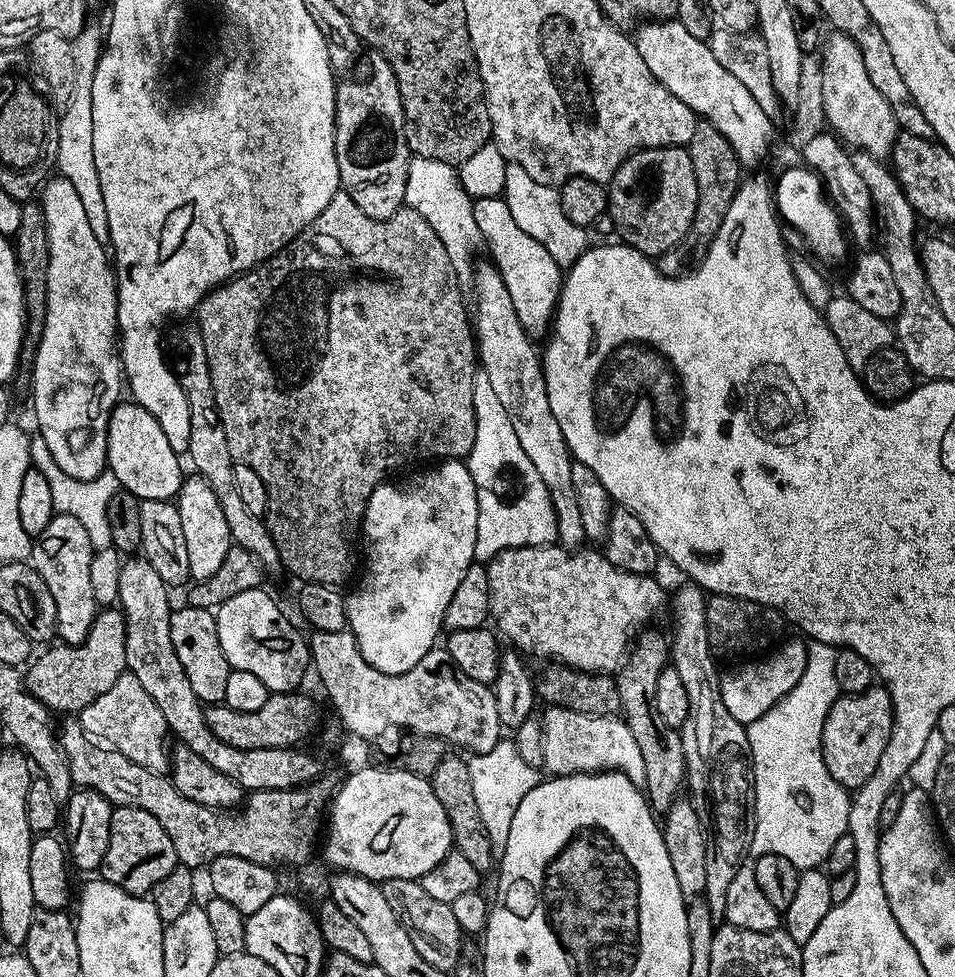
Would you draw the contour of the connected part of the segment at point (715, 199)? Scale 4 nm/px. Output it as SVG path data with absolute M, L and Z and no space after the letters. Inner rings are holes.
M697 119L694 126L694 138L686 145L690 154L690 162L694 166L694 182L698 187L698 202L695 204L694 218L690 230L679 243L660 257L657 257L657 268L664 276L685 275L692 267L693 260L708 251L721 223L724 221L726 210L733 201L734 194L740 187L742 180L742 165L734 154L734 146L726 142L722 130L708 120Z

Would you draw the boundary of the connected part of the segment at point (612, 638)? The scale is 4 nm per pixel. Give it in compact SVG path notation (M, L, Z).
M559 543L543 544L542 546L526 546L525 548L511 548L505 552L497 554L493 560L487 561L486 567L488 577L490 578L490 616L498 627L504 631L504 636L509 640L508 644L513 649L519 650L525 657L537 656L540 660L557 660L557 665L565 668L574 668L578 672L591 672L593 674L612 674L625 663L626 657L630 651L630 645L638 630L643 629L656 616L656 611L660 607L665 607L666 592L664 588L656 581L655 575L635 576L626 570L618 570L618 566L610 563L604 557L603 551L584 552L585 550L569 550Z

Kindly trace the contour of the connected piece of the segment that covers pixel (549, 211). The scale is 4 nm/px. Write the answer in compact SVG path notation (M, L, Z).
M507 163L505 168L506 180L502 199L506 202L506 206L510 206L510 215L514 217L514 222L518 222L518 227L526 230L530 238L536 238L538 242L542 242L542 246L546 246L550 258L558 262L561 270L571 268L590 246L589 229L578 226L570 222L570 218L566 218L562 210L559 187L534 182L534 178L530 178L530 174L526 174L526 170L522 170L522 166L517 164Z

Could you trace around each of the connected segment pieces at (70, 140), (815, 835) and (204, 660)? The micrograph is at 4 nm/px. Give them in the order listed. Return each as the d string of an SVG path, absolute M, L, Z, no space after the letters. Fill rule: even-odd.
M93 22L85 23L83 30L72 40L72 53L74 54L74 94L70 94L70 102L58 116L58 140L56 150L55 167L59 175L66 178L66 182L74 185L82 206L86 209L86 218L90 221L90 227L94 230L94 238L98 242L108 244L108 223L106 222L106 201L102 199L102 182L98 182L98 170L94 166L94 114L92 113L92 99L90 90L94 86L94 70L100 60L100 54L104 46L105 29Z
M820 640L808 644L806 674L802 674L798 686L779 700L762 718L747 725L748 741L752 751L752 769L754 770L754 790L756 791L756 825L750 849L753 857L762 855L782 855L796 868L820 868L827 861L830 850L838 838L845 836L850 818L849 789L843 788L826 770L822 758L822 730L830 706L839 700L842 693L835 677L837 649Z
M177 607L170 618L170 642L174 642L174 654L178 654L178 662L182 662L182 670L186 670L186 679L200 703L223 704L230 669L226 654L222 654L222 642L218 642L215 615L206 608Z

